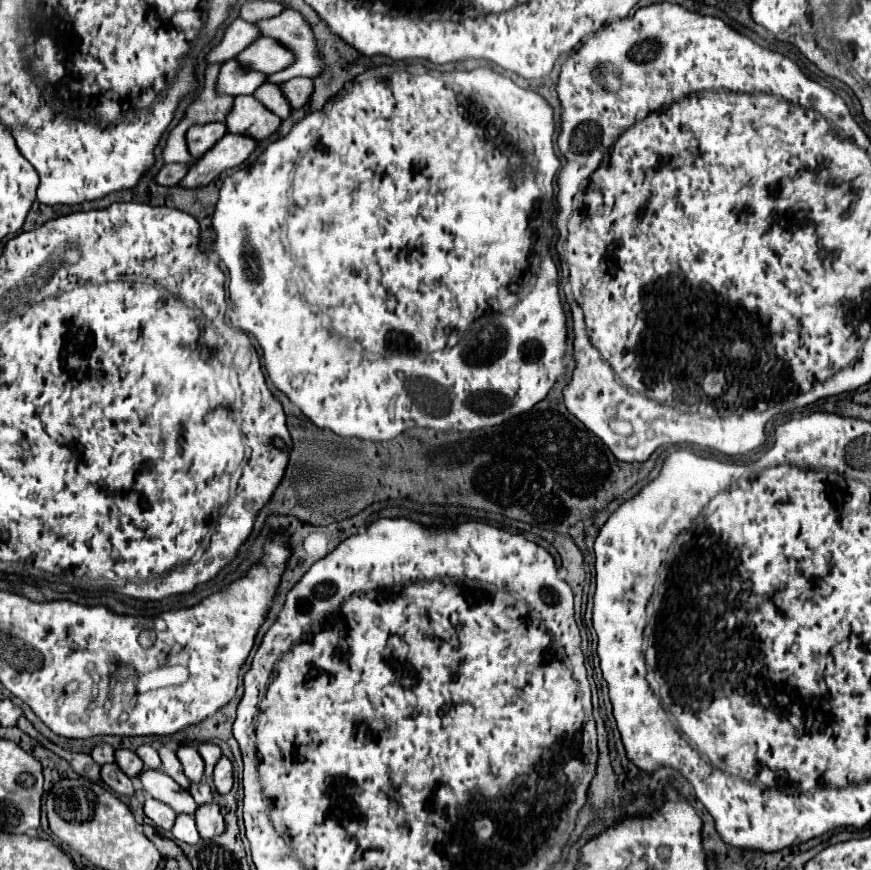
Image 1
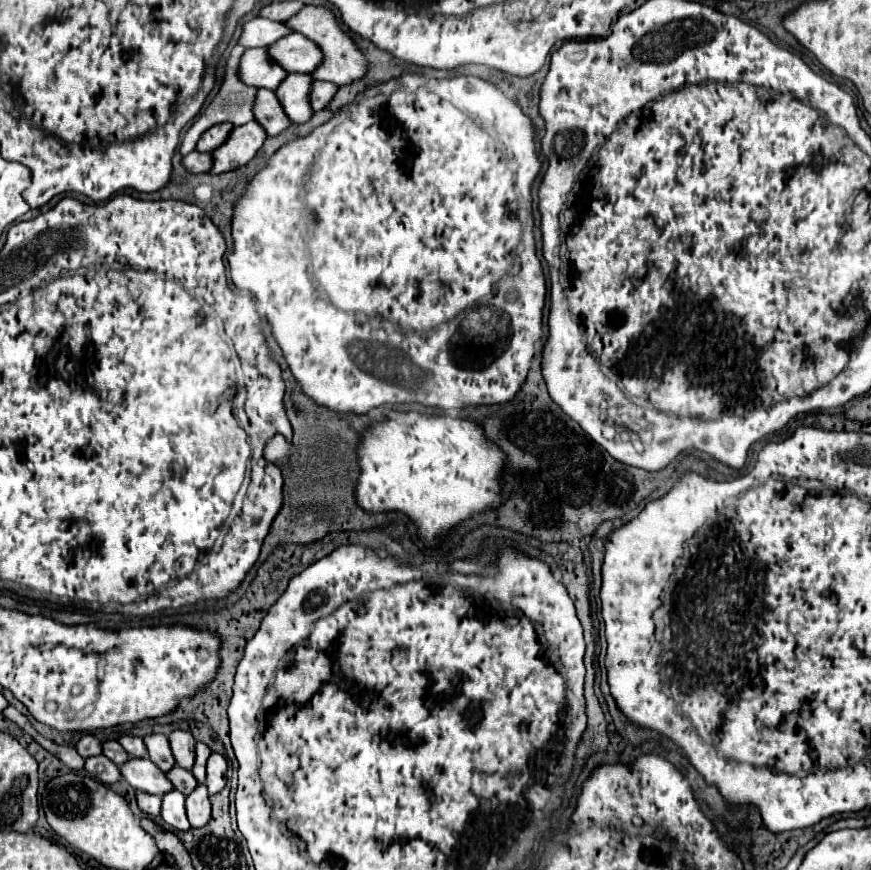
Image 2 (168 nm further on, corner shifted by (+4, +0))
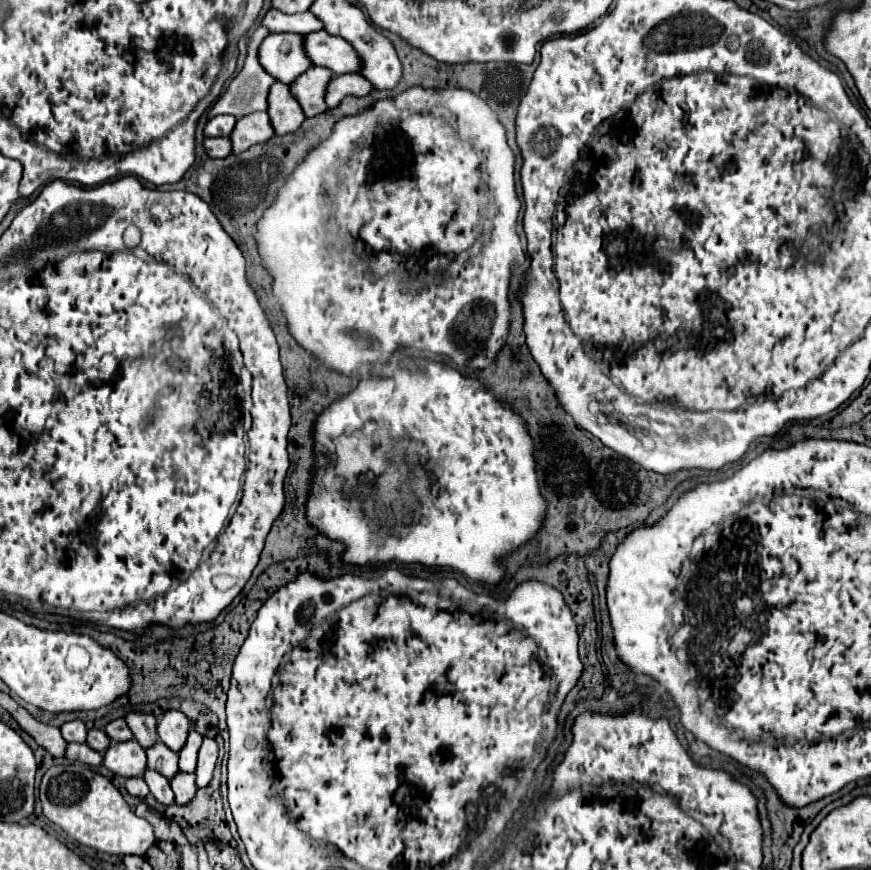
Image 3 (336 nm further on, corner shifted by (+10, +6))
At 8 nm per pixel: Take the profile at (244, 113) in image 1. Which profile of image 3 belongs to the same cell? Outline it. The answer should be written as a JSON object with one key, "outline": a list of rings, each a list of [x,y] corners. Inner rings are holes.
{"outline":[[[280,81],[274,83],[270,89],[268,113],[270,113],[270,121],[274,125],[276,135],[294,133],[298,125],[302,125],[302,121],[306,119],[300,103],[290,91],[290,85],[280,83]]]}

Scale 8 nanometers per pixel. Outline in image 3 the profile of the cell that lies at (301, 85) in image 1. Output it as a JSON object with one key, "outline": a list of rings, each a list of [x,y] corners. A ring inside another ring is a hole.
{"outline":[[[350,73],[350,75],[338,75],[334,81],[330,81],[330,89],[326,91],[326,103],[328,107],[338,107],[344,97],[366,97],[372,93],[374,87],[368,79]]]}

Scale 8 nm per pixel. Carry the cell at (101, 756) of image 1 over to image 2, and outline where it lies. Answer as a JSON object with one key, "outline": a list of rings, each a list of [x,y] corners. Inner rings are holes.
{"outline":[[[84,735],[78,743],[76,743],[76,751],[88,759],[88,757],[96,757],[102,753],[102,741],[96,739],[94,735]]]}

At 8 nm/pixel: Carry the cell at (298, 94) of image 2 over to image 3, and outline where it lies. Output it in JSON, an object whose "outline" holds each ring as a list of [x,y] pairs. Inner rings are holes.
{"outline":[[[314,67],[308,69],[306,73],[302,73],[302,77],[298,77],[298,81],[294,81],[292,93],[294,97],[298,97],[298,103],[302,105],[306,117],[314,117],[318,113],[324,113],[328,109],[324,97],[326,97],[326,89],[330,79],[334,77],[334,73],[326,67]]]}

